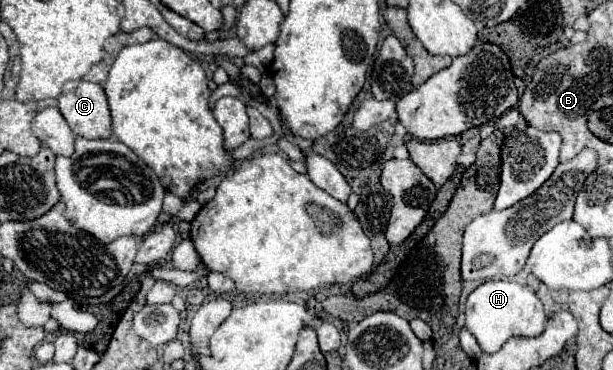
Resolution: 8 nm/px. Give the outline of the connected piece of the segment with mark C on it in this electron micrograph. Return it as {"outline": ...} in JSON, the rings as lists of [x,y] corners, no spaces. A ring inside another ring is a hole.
{"outline":[[[69,81],[59,97],[59,111],[75,135],[85,139],[105,139],[111,135],[107,97],[101,85],[89,81]]]}

